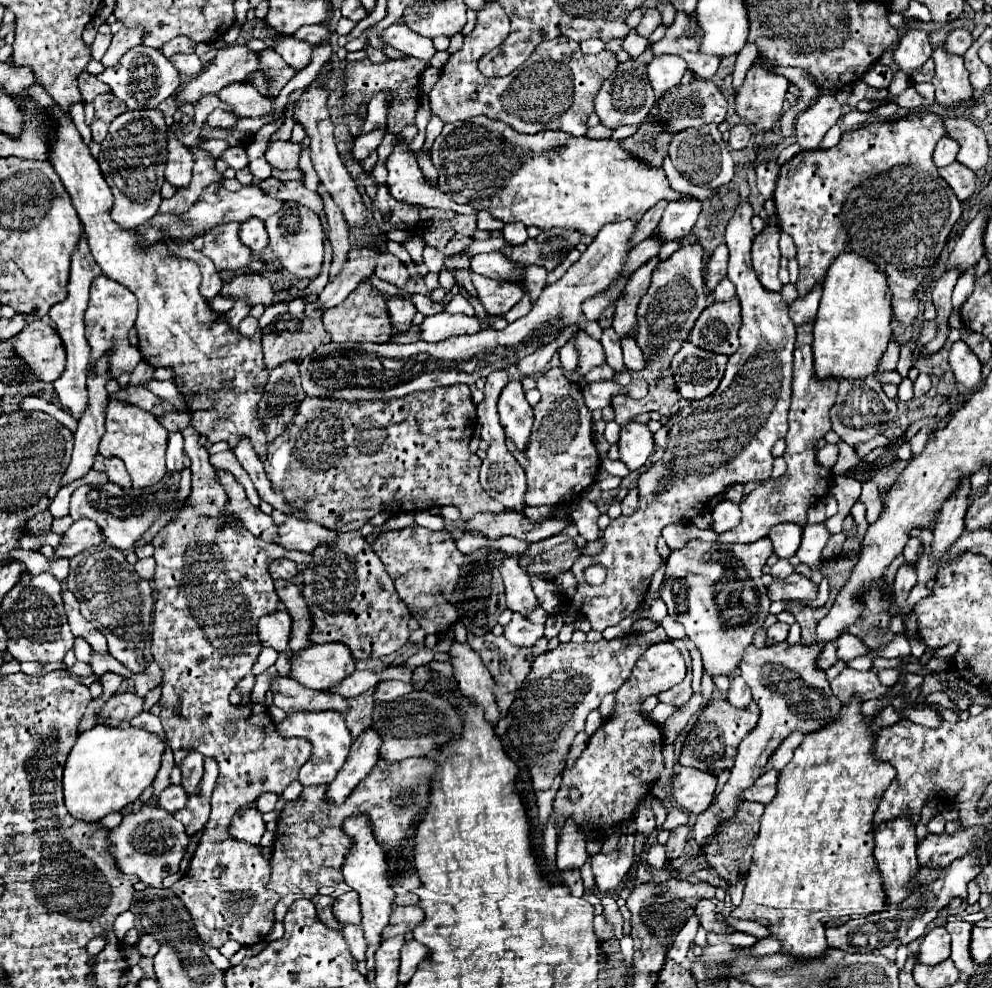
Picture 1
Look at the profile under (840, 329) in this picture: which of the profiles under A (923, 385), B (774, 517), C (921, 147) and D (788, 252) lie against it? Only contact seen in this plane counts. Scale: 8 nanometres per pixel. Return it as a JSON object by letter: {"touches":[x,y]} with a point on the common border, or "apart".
{"A":"apart","B":{"touches":[813,361]},"C":{"touches":[874,267]},"D":"apart"}

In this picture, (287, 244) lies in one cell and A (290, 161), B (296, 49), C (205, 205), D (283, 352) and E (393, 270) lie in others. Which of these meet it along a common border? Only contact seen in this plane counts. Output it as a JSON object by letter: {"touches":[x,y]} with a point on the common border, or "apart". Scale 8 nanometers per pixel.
{"A":"apart","B":"apart","C":{"touches":[276,212]},"D":"apart","E":"apart"}

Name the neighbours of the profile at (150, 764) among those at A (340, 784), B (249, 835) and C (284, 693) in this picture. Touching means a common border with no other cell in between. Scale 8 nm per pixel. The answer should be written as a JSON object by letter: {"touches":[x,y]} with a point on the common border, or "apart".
{"A":"apart","B":"apart","C":"apart"}

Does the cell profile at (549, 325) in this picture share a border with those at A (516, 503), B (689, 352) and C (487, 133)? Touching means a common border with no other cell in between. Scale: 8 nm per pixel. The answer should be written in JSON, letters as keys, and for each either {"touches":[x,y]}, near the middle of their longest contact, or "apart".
{"A":{"touches":[493,371]},"B":"apart","C":{"touches":[612,222]}}

